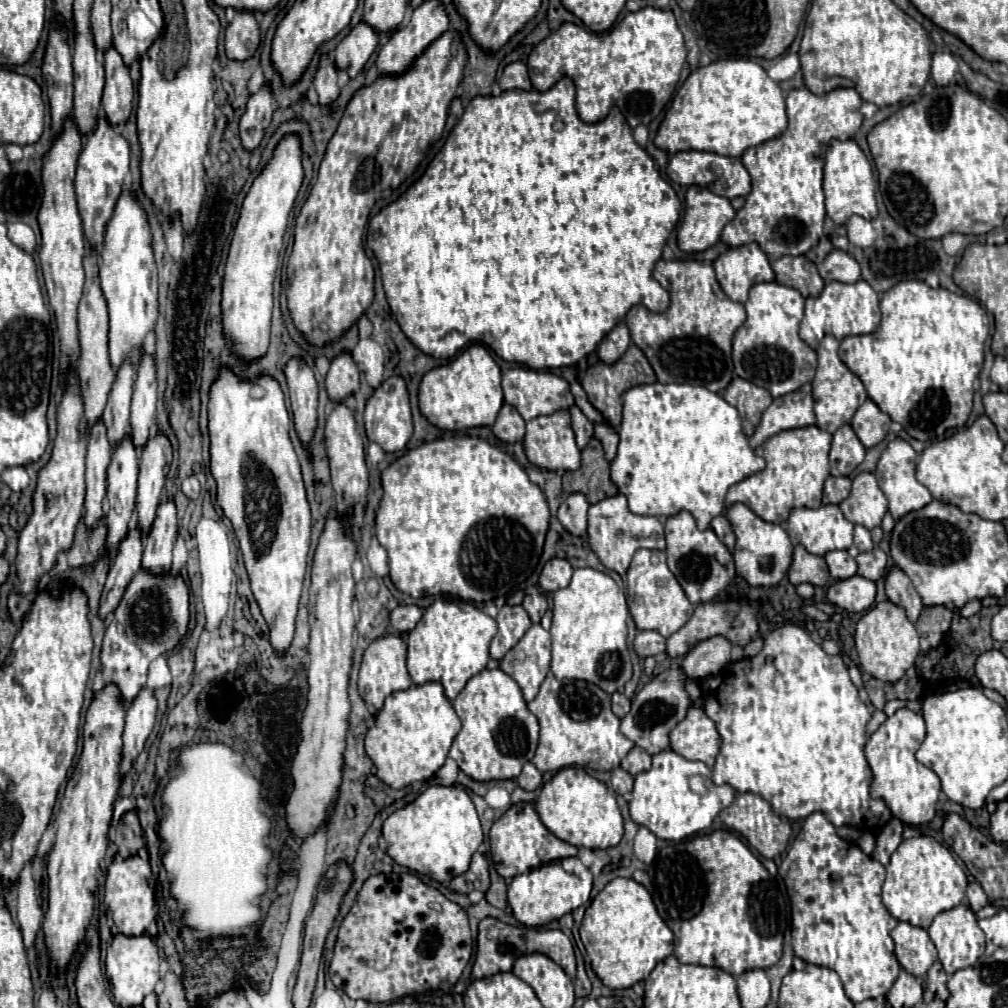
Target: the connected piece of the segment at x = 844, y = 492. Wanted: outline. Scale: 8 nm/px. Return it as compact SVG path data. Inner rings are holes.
M828 477L824 483L822 503L824 505L842 503L850 495L850 485L852 485L852 481L848 477Z

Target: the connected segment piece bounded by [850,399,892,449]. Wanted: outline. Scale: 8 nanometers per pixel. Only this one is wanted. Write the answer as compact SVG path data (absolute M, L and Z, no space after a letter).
M866 399L866 403L856 411L850 425L852 425L854 433L858 435L860 443L866 449L870 449L886 437L890 423L892 423L892 419L886 413L882 413L874 401Z

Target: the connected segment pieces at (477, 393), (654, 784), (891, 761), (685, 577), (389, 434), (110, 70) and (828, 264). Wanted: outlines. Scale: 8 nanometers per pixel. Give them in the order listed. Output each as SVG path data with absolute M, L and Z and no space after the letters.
M484 345L466 347L456 359L428 371L418 389L422 415L442 431L464 431L472 427L490 427L502 407L500 367L494 363Z
M672 749L660 751L658 755L652 757L652 769L636 775L636 779L634 779L634 789L632 789L634 799L630 801L632 821L636 825L648 827L658 839L664 839L664 841L682 841L682 839L688 839L688 837L708 829L712 825L714 817L734 801L734 789L730 785L720 785L720 787L714 785L710 775L712 775L712 771L700 761L688 761L682 755L674 753Z
M898 709L892 717L888 717L876 733L872 733L866 741L864 753L866 761L872 771L872 785L870 795L878 797L886 803L890 813L900 819L904 825L924 825L930 823L936 815L938 795L940 795L940 779L916 761L914 753L922 745L926 737L924 719L920 713L914 713L910 709Z
M680 511L678 515L674 515L666 521L666 557L668 557L668 569L678 579L680 587L684 589L684 593L692 605L714 601L736 579L732 553L714 535L712 529L700 531L696 527L694 517L688 511Z
M390 377L374 391L374 395L366 403L364 423L368 439L378 443L386 453L398 453L406 447L406 443L412 437L412 413L410 413L408 391L400 377Z
M106 51L106 87L102 95L102 113L110 125L120 125L130 117L134 101L134 85L130 79L128 67L122 63L122 57L114 51Z
M834 249L824 263L818 267L820 277L830 283L830 281L840 281L840 283L856 283L860 279L860 265L856 259L844 251Z

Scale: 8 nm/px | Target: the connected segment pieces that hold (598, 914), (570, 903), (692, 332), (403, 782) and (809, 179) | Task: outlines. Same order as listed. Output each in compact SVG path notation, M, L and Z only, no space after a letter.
M634 879L610 881L586 909L579 932L592 971L610 989L628 989L644 981L674 951L672 931L658 915L652 895Z
M566 857L514 877L514 881L508 885L508 905L512 907L512 913L520 923L528 927L542 927L588 903L590 891L592 873L582 865L578 857Z
M660 259L654 279L670 293L670 307L660 315L632 307L626 315L632 343L642 349L660 383L690 383L722 393L734 377L732 337L746 321L744 305L730 301L716 281L714 267L700 261Z
M440 683L412 685L406 691L396 691L386 699L374 727L366 735L366 753L376 765L376 777L392 789L432 779L444 765L460 727L460 719Z
M806 87L794 89L786 97L788 127L780 139L750 147L742 163L752 177L752 191L732 223L722 231L728 247L758 243L770 259L784 255L804 255L822 237L824 191L822 191L822 151L832 139L852 139L860 129L862 99L854 89L834 89L826 95L814 95Z

